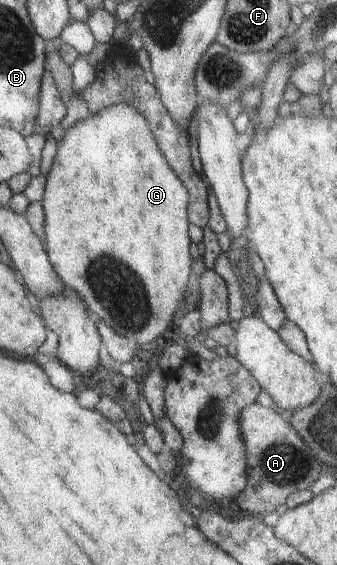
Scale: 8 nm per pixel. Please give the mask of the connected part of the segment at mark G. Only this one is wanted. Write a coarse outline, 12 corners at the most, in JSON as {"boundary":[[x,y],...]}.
{"boundary":[[142,113],[66,131],[49,255],[136,343],[192,272],[189,192]]}

